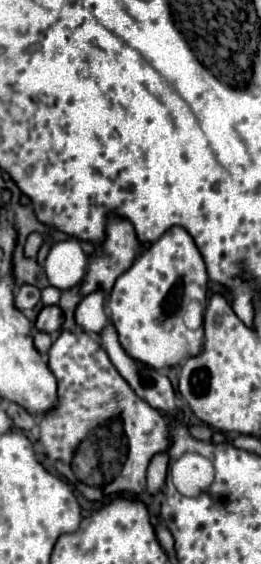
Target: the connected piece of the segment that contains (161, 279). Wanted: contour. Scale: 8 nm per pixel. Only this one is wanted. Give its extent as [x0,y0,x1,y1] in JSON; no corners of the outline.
[106,226,208,370]

